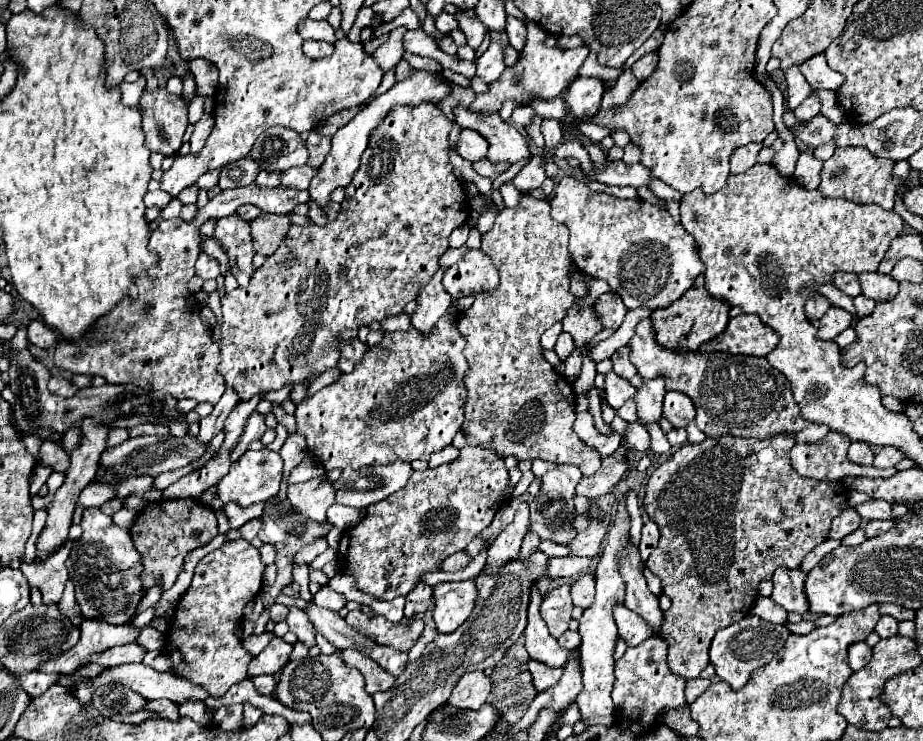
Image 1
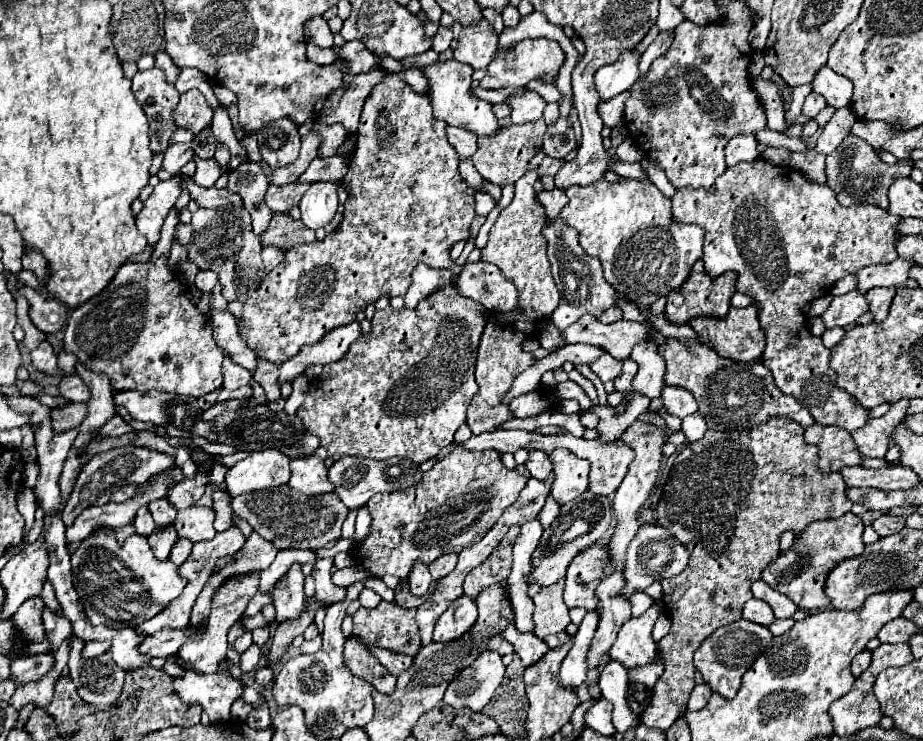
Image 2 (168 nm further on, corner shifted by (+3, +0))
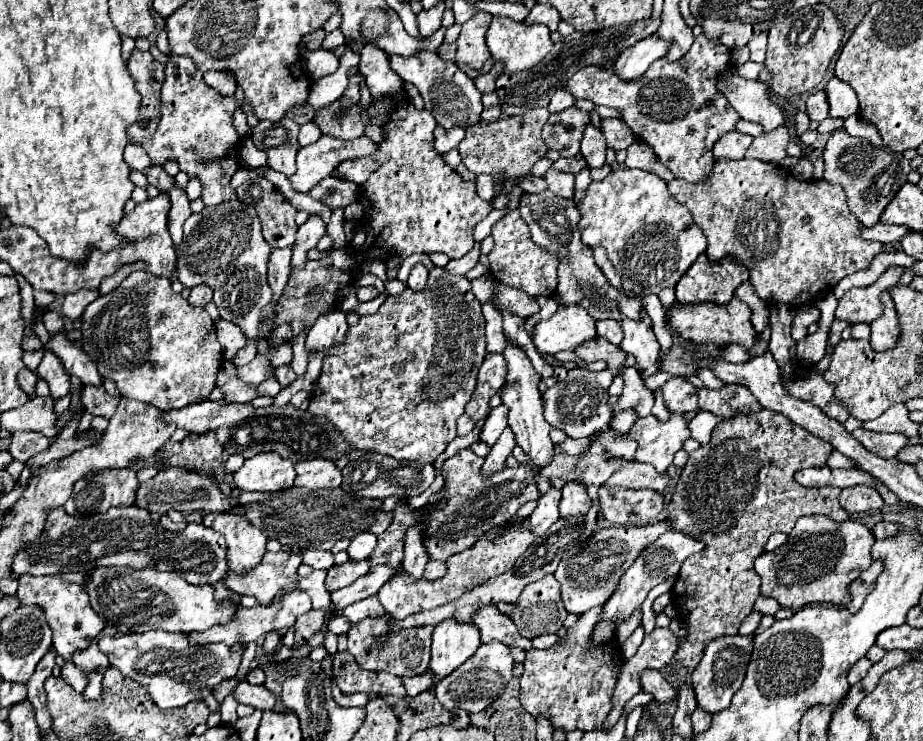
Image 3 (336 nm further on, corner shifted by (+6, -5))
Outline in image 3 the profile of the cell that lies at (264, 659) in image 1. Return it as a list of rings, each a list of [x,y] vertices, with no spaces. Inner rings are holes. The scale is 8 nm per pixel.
[[[352,558],[348,562],[344,562],[342,566],[336,566],[334,574],[330,576],[330,570],[328,570],[328,576],[326,576],[326,590],[328,592],[334,592],[336,588],[342,588],[342,586],[348,586],[352,584],[354,580],[358,580],[362,574],[368,574],[370,570],[370,560],[362,560],[362,562],[354,562]]]

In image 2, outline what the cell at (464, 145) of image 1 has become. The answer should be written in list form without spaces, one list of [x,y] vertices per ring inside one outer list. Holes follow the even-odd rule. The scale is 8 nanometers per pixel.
[[[449,127],[447,129],[447,137],[449,137],[449,143],[457,151],[461,161],[469,159],[477,149],[477,137],[467,133],[467,131],[463,131],[463,129],[459,129],[459,127]]]

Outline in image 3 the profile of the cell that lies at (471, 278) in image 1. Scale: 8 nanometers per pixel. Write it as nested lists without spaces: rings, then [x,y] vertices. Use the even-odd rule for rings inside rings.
[[[500,282],[496,284],[496,288],[498,288],[498,292],[494,296],[496,308],[512,310],[514,314],[524,316],[524,318],[528,318],[540,310],[540,304],[532,296],[528,296],[526,292],[516,290],[512,286],[506,286],[506,284],[500,284]]]

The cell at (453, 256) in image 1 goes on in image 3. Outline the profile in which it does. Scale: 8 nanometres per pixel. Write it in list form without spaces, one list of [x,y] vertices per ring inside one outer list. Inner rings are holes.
[[[534,108],[522,116],[506,116],[496,122],[488,124],[478,122],[466,128],[466,136],[458,146],[462,164],[474,174],[490,174],[496,182],[496,192],[498,192],[502,172],[506,172],[510,178],[516,180],[520,178],[520,174],[528,174],[534,162],[548,152],[548,146],[540,136],[540,130],[546,124],[548,114],[550,112],[546,108]]]

